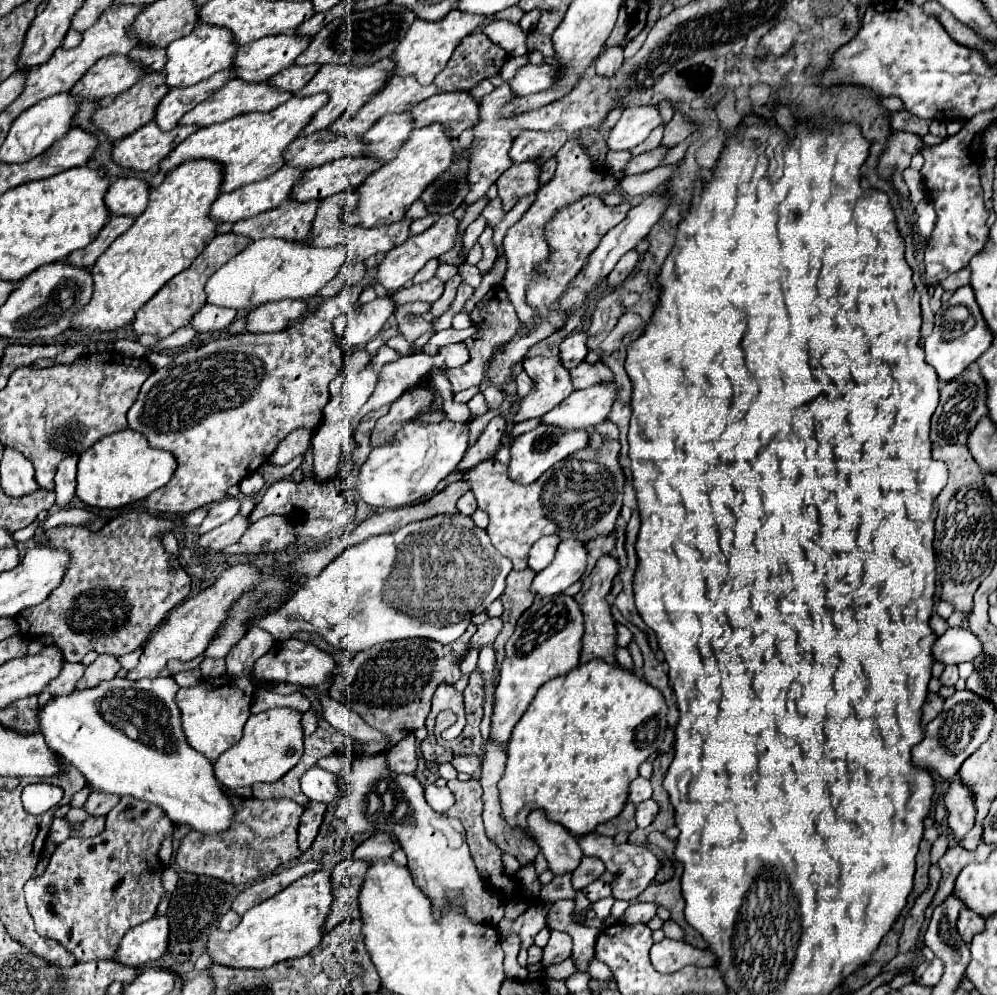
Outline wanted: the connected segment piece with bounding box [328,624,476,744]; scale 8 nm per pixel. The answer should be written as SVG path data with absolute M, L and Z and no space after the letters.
M472 624L472 628L468 628L468 632L452 646L422 638L376 644L366 652L358 652L350 664L344 666L344 670L334 678L328 694L360 714L372 728L386 732L390 742L396 744L406 734L424 726L436 688L440 684L456 684L462 678L458 662L474 632L476 624Z

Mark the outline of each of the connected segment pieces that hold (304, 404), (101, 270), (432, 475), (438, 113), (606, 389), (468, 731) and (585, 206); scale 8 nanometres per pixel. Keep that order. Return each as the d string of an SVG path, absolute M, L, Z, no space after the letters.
M452 214L440 216L436 224L432 224L426 232L418 236L410 236L404 244L392 248L388 256L380 262L378 274L370 280L362 280L358 284L348 284L338 296L326 300L314 314L308 314L304 322L272 332L272 334L234 334L228 338L218 338L198 350L186 350L184 354L176 356L168 366L154 370L148 380L142 384L138 400L128 410L128 426L136 432L142 432L150 446L164 448L174 454L178 468L172 480L152 492L146 498L148 512L154 514L190 514L202 506L212 502L220 502L224 492L252 474L258 466L268 462L276 446L294 430L308 428L314 430L322 422L322 410L330 400L328 384L340 374L344 366L344 352L334 342L332 320L350 310L358 300L360 292L374 282L380 282L388 292L396 292L408 280L416 276L416 272L430 260L440 258L444 252L452 250L458 236L458 224Z
M216 160L184 162L166 174L164 182L150 192L144 214L138 216L134 226L118 236L90 268L94 276L94 296L90 304L74 316L74 328L82 334L90 334L92 330L106 332L128 324L172 276L194 262L220 226L210 216L210 206L220 196L222 174L224 168Z
M442 420L440 424L430 426L420 422L406 424L394 438L396 442L392 446L380 446L370 452L354 484L360 498L376 508L400 508L426 498L434 492L440 480L458 468L468 448L468 430L452 420Z
M444 92L420 102L410 114L414 116L416 128L440 122L450 128L450 136L458 138L464 130L480 122L480 102L470 92Z
M616 382L594 384L590 388L572 392L554 410L546 412L542 416L542 422L554 424L554 426L566 428L566 430L570 430L570 428L590 430L594 424L606 420L616 398L618 398Z
M476 668L470 674L470 682L468 688L464 692L464 708L466 708L466 728L462 732L464 736L472 736L474 744L470 748L462 748L460 742L450 742L450 750L454 756L462 756L462 754L474 754L480 756L482 754L482 732L480 732L480 722L482 722L482 712L484 712L484 678L480 674L480 670Z
M586 196L570 204L570 208L562 208L562 212L554 216L550 224L546 224L546 240L552 248L550 264L542 264L542 276L534 280L534 284L530 284L530 292L526 296L530 300L530 306L538 310L538 316L546 316L546 312L554 308L558 296L564 292L570 280L574 280L576 274L582 270L582 262L598 246L598 234L606 234L610 228L620 224L626 218L628 210L630 210L628 202L618 206L606 206L600 196Z

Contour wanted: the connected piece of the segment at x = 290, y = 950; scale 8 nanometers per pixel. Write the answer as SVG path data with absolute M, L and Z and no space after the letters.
M320 868L292 882L288 888L264 900L262 904L250 908L242 916L242 922L232 932L214 930L208 938L206 952L210 954L214 964L234 968L268 968L274 962L302 958L314 946L320 944L324 936L326 918L332 912L332 902L334 902L332 872Z

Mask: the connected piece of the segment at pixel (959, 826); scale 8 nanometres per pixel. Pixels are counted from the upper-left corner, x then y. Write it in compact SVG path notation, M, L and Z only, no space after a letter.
M956 778L944 800L948 810L948 824L960 842L974 826L974 804L970 804L970 792L966 792L966 788L962 788Z

